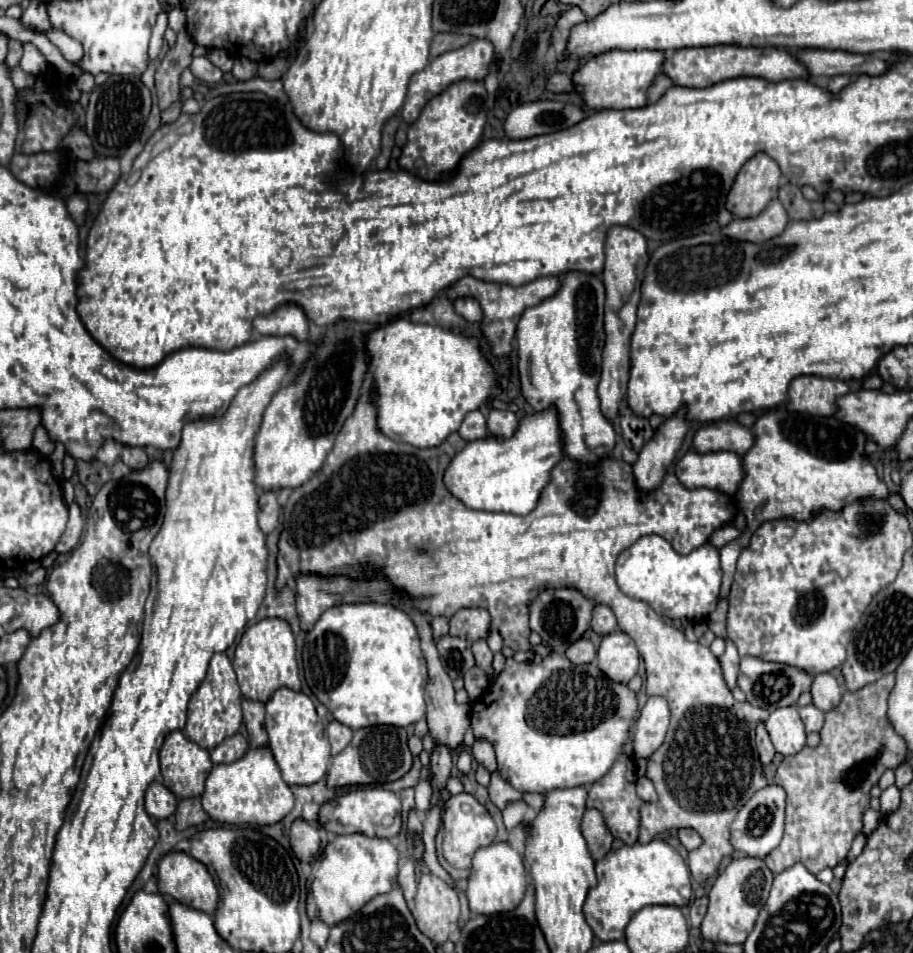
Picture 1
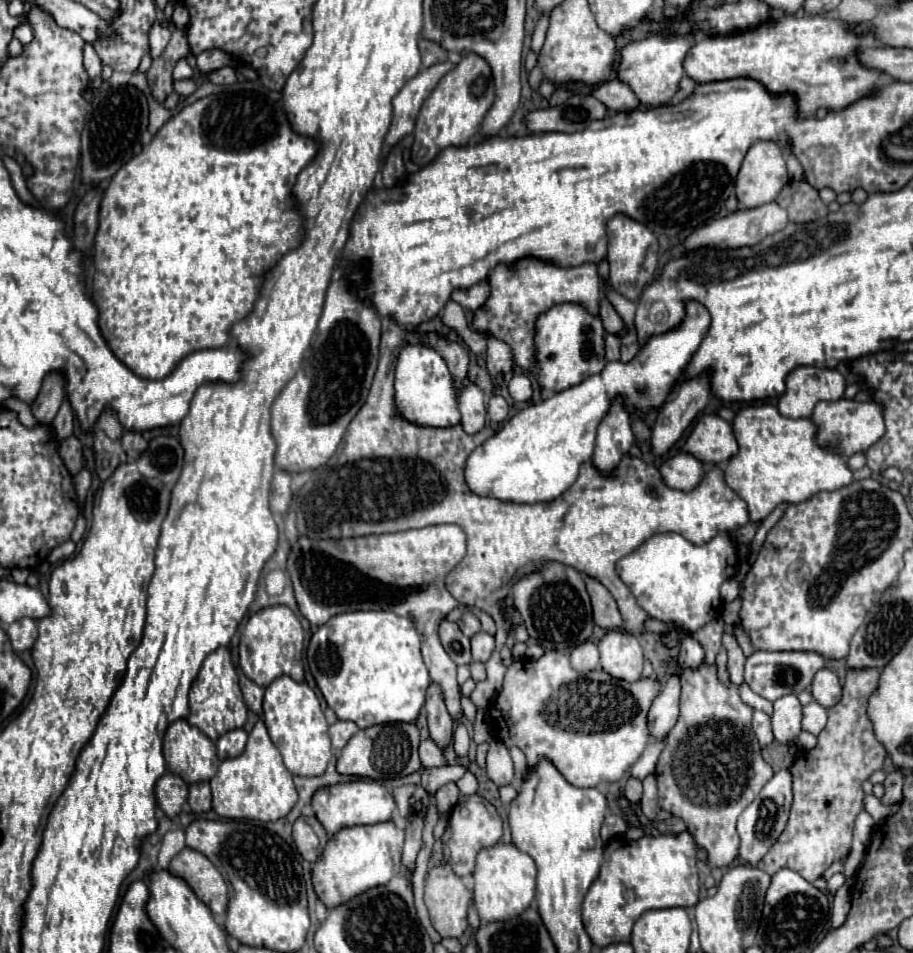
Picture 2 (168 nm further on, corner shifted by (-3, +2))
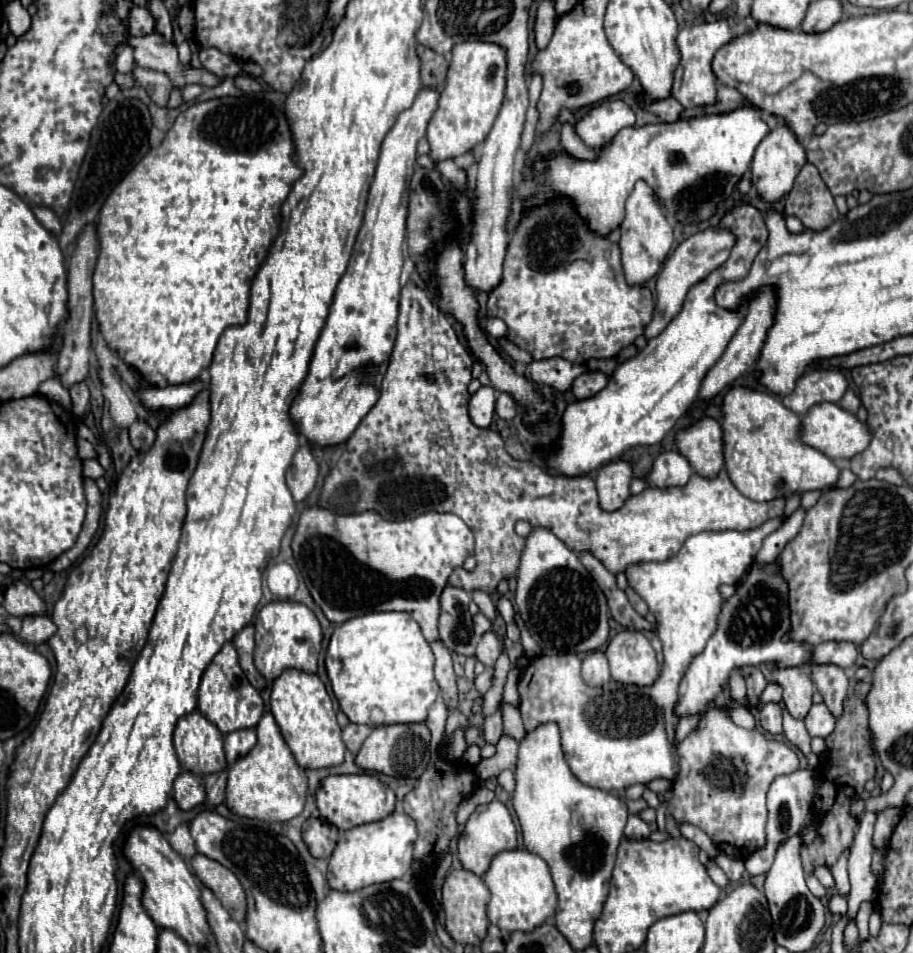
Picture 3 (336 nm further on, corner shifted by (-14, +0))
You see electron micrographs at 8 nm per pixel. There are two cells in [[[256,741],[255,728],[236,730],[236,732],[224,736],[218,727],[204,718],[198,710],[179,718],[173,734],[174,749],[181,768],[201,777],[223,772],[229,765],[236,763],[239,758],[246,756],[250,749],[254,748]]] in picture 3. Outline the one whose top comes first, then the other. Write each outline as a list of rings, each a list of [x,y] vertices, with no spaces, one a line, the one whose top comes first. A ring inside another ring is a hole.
[[[198,710],[179,718],[173,744],[181,768],[201,777],[223,772],[228,767],[223,737]]]
[[[255,728],[236,730],[223,737],[223,750],[227,765],[233,765],[239,758],[243,758],[256,745],[257,735]]]

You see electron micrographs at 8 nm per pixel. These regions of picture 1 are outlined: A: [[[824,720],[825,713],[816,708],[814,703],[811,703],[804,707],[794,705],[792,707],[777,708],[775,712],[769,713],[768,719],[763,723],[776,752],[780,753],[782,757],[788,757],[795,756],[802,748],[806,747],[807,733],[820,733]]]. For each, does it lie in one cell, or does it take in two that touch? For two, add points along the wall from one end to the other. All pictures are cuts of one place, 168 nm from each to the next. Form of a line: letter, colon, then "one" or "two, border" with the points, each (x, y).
A: two, border (798, 707), (797, 713), (807, 732)

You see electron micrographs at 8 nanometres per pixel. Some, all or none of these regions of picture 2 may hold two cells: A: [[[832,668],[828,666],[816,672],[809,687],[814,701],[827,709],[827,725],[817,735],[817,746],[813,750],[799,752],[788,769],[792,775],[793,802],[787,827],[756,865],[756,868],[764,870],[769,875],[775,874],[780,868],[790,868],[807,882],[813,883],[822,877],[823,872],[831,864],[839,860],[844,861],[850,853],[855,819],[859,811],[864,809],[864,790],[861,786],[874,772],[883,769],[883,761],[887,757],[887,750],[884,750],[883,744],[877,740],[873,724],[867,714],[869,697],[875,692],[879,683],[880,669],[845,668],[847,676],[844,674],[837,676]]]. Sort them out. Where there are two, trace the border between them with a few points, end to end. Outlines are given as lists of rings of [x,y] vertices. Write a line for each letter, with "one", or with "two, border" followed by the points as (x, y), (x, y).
A: two, border (842, 676), (840, 697), (827, 709)

